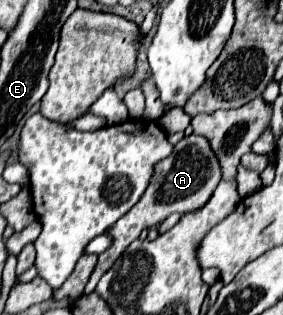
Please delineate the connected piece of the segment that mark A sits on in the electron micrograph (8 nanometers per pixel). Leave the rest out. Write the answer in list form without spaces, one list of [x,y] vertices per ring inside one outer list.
[[[196,134],[184,136],[174,146],[172,154],[168,158],[160,160],[160,164],[156,164],[152,180],[148,182],[144,196],[130,208],[130,212],[126,212],[126,216],[122,216],[106,232],[112,238],[112,246],[98,256],[98,264],[86,284],[86,294],[90,294],[96,288],[100,276],[118,260],[118,256],[128,248],[130,242],[134,242],[140,236],[140,232],[144,228],[152,228],[152,226],[160,224],[164,218],[168,218],[174,212],[188,214],[188,212],[198,210],[200,206],[204,206],[208,202],[208,196],[212,196],[212,192],[216,190],[216,184],[220,182],[220,178],[222,178],[222,172],[220,172],[218,160],[216,160],[208,140],[202,136],[196,136]]]

